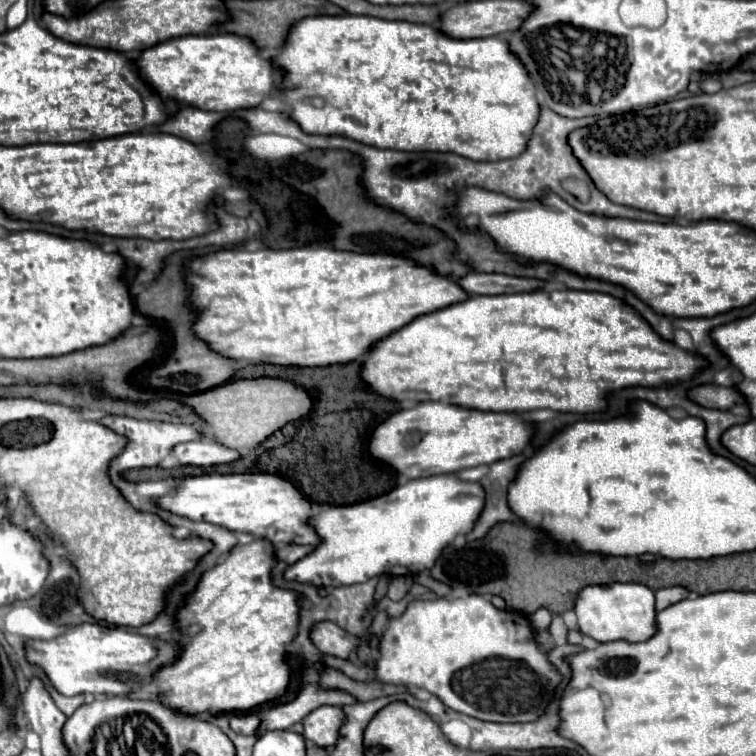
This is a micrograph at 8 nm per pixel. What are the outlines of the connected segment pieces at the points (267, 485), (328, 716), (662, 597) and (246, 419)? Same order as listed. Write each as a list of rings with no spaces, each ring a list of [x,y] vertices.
[[[242,473],[242,475],[200,475],[186,477],[176,493],[156,499],[156,503],[176,515],[192,521],[208,521],[222,525],[230,531],[246,531],[260,539],[268,539],[274,545],[298,543],[318,545],[318,533],[310,527],[310,515],[314,515],[314,503],[280,475],[270,473]]]
[[[322,705],[314,709],[304,719],[304,737],[318,747],[334,747],[338,741],[338,727],[346,723],[346,713],[342,707]]]
[[[666,587],[666,589],[658,589],[656,591],[656,609],[662,611],[674,603],[678,603],[680,599],[690,597],[690,591],[686,587]]]
[[[260,377],[250,381],[232,381],[226,383],[232,389],[224,389],[224,395],[210,395],[212,391],[182,397],[186,405],[194,407],[194,411],[204,419],[204,435],[224,443],[226,447],[238,451],[256,449],[262,441],[272,437],[284,425],[298,421],[314,411],[314,399],[302,385],[296,385],[278,377]]]

